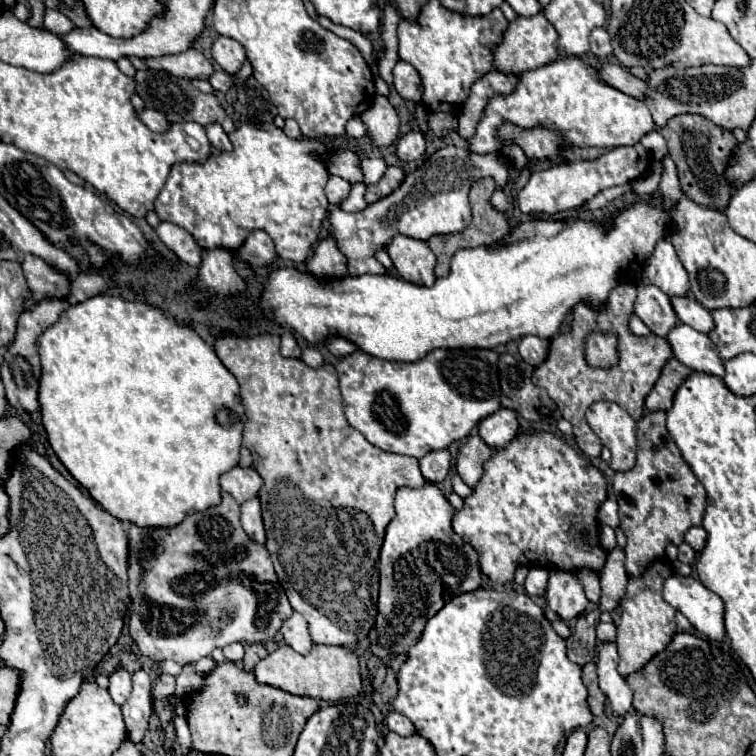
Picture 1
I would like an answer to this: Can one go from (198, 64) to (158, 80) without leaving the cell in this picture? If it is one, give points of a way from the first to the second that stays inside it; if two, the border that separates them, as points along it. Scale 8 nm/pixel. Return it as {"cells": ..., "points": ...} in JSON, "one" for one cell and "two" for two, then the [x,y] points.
{"cells":"two","points":[[148,69],[164,70],[165,72],[169,72],[169,74],[172,74],[173,76],[178,76],[179,78],[190,80]]}

